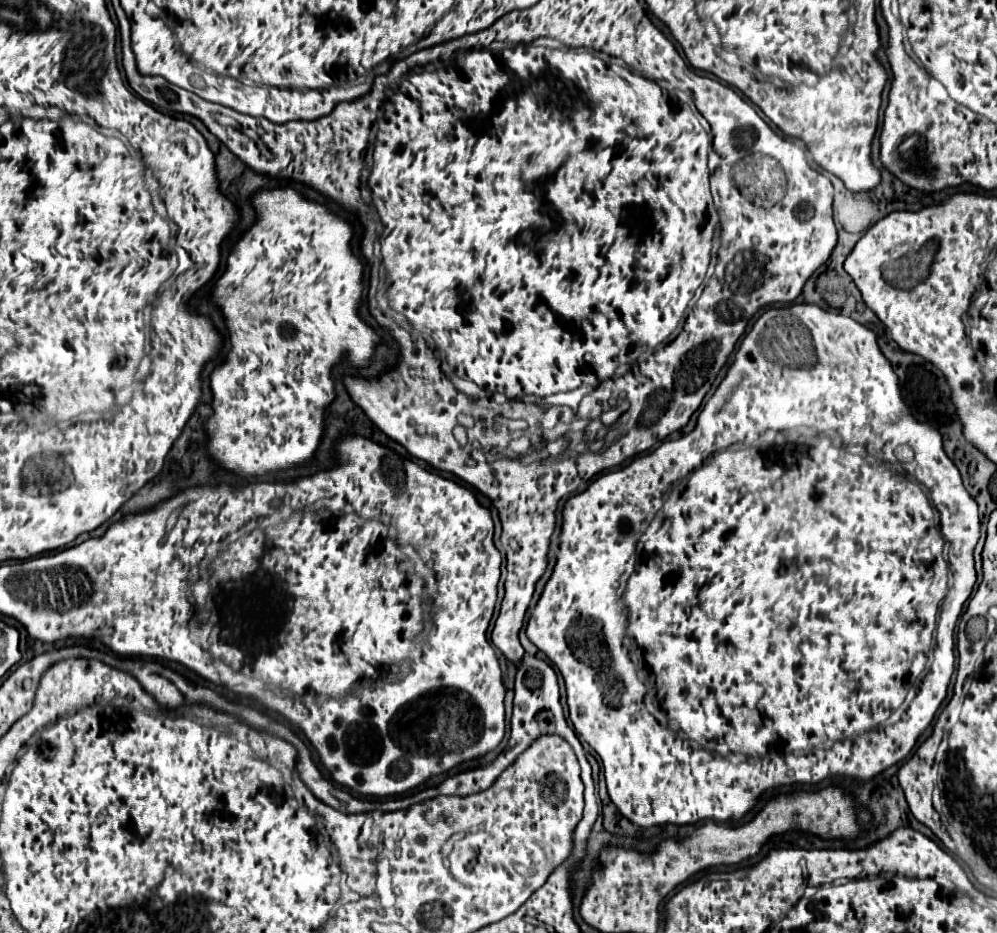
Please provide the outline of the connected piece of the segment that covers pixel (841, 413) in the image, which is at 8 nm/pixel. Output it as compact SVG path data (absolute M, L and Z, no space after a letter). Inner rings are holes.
M792 303L792 305L784 305L784 307L770 307L770 309L766 309L766 311L764 311L764 313L762 313L762 315L760 315L760 317L758 317L758 319L756 319L756 323L754 323L754 325L752 325L752 329L750 329L750 333L748 333L748 335L746 335L746 337L744 337L744 339L742 339L742 343L740 343L740 349L738 349L738 353L736 353L736 357L734 357L734 363L732 363L732 365L730 365L730 369L728 369L728 373L726 373L726 377L724 377L724 379L722 379L722 383L720 383L720 385L718 385L718 389L716 389L716 393L714 393L714 395L712 395L712 397L710 397L710 399L708 399L708 403L706 403L706 405L704 405L704 409L702 409L702 411L700 411L700 415L698 415L698 421L696 421L696 427L694 427L694 429L692 429L692 431L690 431L690 433L688 433L688 435L684 435L684 437L680 437L680 439L678 439L678 441L666 441L666 443L662 443L662 445L660 445L660 447L658 447L658 449L656 449L656 451L652 451L652 453L650 453L650 455L644 455L644 457L642 457L642 459L640 459L640 457L638 457L638 459L634 459L634 461L632 461L632 463L630 463L630 464L629 464L629 465L628 465L628 467L624 467L624 468L622 468L622 469L619 469L619 470L617 470L617 471L609 471L609 472L605 472L605 473L603 473L603 474L601 474L601 475L600 475L600 477L598 477L598 479L594 479L594 481L592 481L592 483L590 483L590 485L588 485L588 489L586 489L586 491L582 491L582 493L578 493L578 495L574 495L574 497L570 497L570 499L568 499L568 501L566 501L566 505L564 505L564 511L562 511L562 517L564 517L564 523L562 523L562 535L560 535L560 551L558 551L558 559L556 559L556 567L554 567L554 573L552 573L552 577L550 577L550 581L548 581L548 583L546 583L546 589L544 589L544 593L542 593L542 597L540 597L540 603L538 603L538 605L536 605L536 607L534 607L534 609L532 609L532 611L530 611L530 619L528 619L528 627L526 627L526 635L528 635L528 639L530 639L530 641L532 641L532 643L534 643L534 645L536 645L536 647L538 647L538 649L542 649L542 651L544 651L544 653L546 653L546 655L548 655L548 659L550 659L550 661L552 661L552 663L554 663L554 665L556 665L556 667L558 667L558 671L560 671L560 673L562 673L562 677L564 677L564 681L566 681L566 689L568 689L568 707L570 707L570 721L572 721L572 725L574 725L574 729L576 729L576 733L578 733L578 735L582 735L582 739L584 739L584 741L586 741L586 743L588 743L588 745L590 745L590 747L592 747L592 749L594 749L594 751L596 751L596 753L598 753L598 755L600 755L600 759L602 759L602 765L604 765L604 773L606 773L606 785L608 785L608 793L610 793L610 799L612 799L612 801L614 801L614 803L616 803L616 807L618 807L618 809L620 809L620 813L622 813L622 815L624 815L624 817L626 817L626 819L630 819L630 821L632 821L632 823L636 823L636 825L640 825L640 827L652 827L652 825L662 825L662 823L678 823L678 825L688 825L688 823L696 823L696 821L702 821L702 819L714 819L714 821L732 821L732 819L736 819L736 821L738 821L738 819L742 819L742 817L744 817L744 813L748 813L748 811L750 811L750 809L752 809L752 807L754 807L754 805L756 805L756 799L758 799L758 797L760 797L760 793L764 793L764 791L766 791L766 789L770 789L770 787L782 787L782 785L794 785L794 783L820 783L820 781L822 781L822 779L826 779L826 777L836 777L836 775L846 775L846 777L856 777L856 779L862 779L862 781L866 781L866 779L872 779L872 777L876 777L876 775L878 775L878 773L882 773L882 771L884 771L884 769L888 769L888 767L890 767L890 765L894 765L894 763L898 763L898 761L902 761L902 759L904 759L904 757L906 757L906 755L908 755L908 753L910 753L910 751L912 751L912 749L914 749L914 745L916 745L916 741L918 741L918 737L920 737L920 733L922 733L922 731L924 731L924 729L926 729L926 727L928 727L928 725L930 725L930 721L932 721L932 717L934 717L934 713L936 713L936 711L938 711L938 707L940 707L940 703L942 703L942 699L944 699L944 697L946 697L946 689L948 689L948 683L950 683L950 677L952 677L952 671L954 671L954 669L955 669L955 660L956 660L956 657L955 657L955 654L954 654L954 649L955 649L955 644L954 644L954 629L955 629L955 626L956 626L956 621L958 621L958 617L960 617L960 611L962 611L962 605L964 605L964 601L966 601L966 599L968 599L968 597L970 597L970 593L972 593L972 589L974 589L974 583L976 583L976 569L974 569L974 547L976 547L976 543L978 543L978 539L980 539L980 517L978 517L978 505L976 505L976 501L972 501L972 497L971 497L971 496L970 496L970 495L968 495L968 491L966 491L966 489L964 489L964 485L963 485L963 482L962 482L962 477L961 477L961 474L960 474L960 471L958 471L958 467L956 467L956 465L954 465L954 463L952 463L952 461L950 461L950 459L948 459L948 455L946 455L946 453L944 453L944 449L942 449L942 437L940 437L940 433L938 433L938 431L936 431L936 429L934 429L934 433L928 433L928 431L932 431L932 427L928 427L928 425L924 425L924 423L918 423L918 421L916 421L916 419L914 419L914 417L912 417L912 415L910 415L910 413L908 413L908 407L906 407L906 405L904 405L904 401L902 401L902 397L900 397L900 387L898 387L898 377L896 377L896 373L894 373L894 369L892 369L892 365L890 365L890 363L888 363L888 359L886 359L886 357L884 357L884 355L882 355L882 351L880 351L880 347L878 347L878 343L876 343L876 335L874 335L874 333L872 333L872 331L870 331L870 329L868 329L868 327L864 327L864 325L860 325L860 323L856 323L856 321L854 321L854 319L852 319L852 317L846 317L846 315L840 315L840 313L830 313L830 311L824 311L824 309L822 309L822 307L818 307L818 305L814 305L814 303ZM736 443L744 443L744 445L746 445L746 447L742 447L742 449L736 449L736 447L732 447L732 445L736 445ZM898 445L910 445L910 447L912 447L912 449L914 449L914 459L912 459L912 461L910 461L910 463L900 463L900 469L902 469L902 471L904 471L904 473L908 473L908 477L912 477L912 479L916 479L916 481L918 481L918 483L916 483L916 481L910 481L910 479L906 479L906 477L902 477L902 475L898 475L898 473L894 473L894 471L886 471L886 469L882 469L882 467L872 467L872 465L878 465L878 464L875 464L875 463L876 463L876 462L880 462L880 461L879 461L879 460L877 460L877 459L882 459L882 461L896 461L896 457L894 457L894 449L896 449L896 447L898 447ZM644 521L650 521L650 525L648 525L648 529L646 529L646 531L644 531L644 533L642 533L642 537L640 537L640 529L644 529ZM626 575L630 575L630 579L628 579L628 585L626 585L626 591L624 591L624 601L626 601L626 605L628 605L628 613L626 613L626 605L624 605L624 601L622 601L622 589L624 589L624 581L622 581L622 577L626 577ZM624 625L628 625L628 629L626 629L626 635L628 635L628 637L630 637L630 639L632 639L632 641L634 641L634 643L636 643L636 645L638 645L638 647L648 647L648 667L650 667L650 671L652 671L652 673L654 673L654 675L656 675L656 681L658 681L658 685L660 685L660 687L662 687L662 689L664 689L664 699L666 699L666 713L668 713L668 725L670 725L670 727L674 727L674 729L682 729L682 733L684 733L684 735L686 735L686 739L684 739L684 737L672 737L672 733L664 733L664 729L668 729L668 727L664 727L664 725L660 725L660 723L658 723L658 721L656 721L656 719L655 719L655 718L654 718L654 716L652 716L652 715L651 715L651 714L650 714L650 713L649 713L649 712L648 712L648 711L647 711L647 710L646 710L646 707L644 707L644 695L646 695L646 687L644 687L644 683L642 683L642 681L640 681L640 679L638 679L638 675L636 675L636 665L634 665L634 663L632 663L632 659L630 659L630 653L628 653L628 649L626 649L626 647L624 647L624 643L622 643L622 639L624 639ZM596 665L598 665L598 667L600 667L600 669L602 669L602 673L600 673L600 675L596 675ZM902 701L910 701L910 705L908 705L908 709L906 709L906 715L904 715L904 717L902 717L902 719L900 719L900 721L898 721L898 723L896 723L896 727L888 727L888 729L880 729L880 731L874 731L874 729L876 729L876 727L880 727L880 725L884 725L884 723L886 723L886 719L888 719L888 717L890 717L890 715L892 715L892 711L894 711L894 709L896 709L896 707L900 707L900 703L902 703ZM690 741L698 741L698 743L700 743L700 745L702 745L702 747L704 747L704 749L706 749L706 751L700 751L700 749L694 749L694 747L692 747L692 743L690 743ZM730 753L740 753L740 755L744 755L744 757L746 757L746 759L744 759L744 761L740 761L740 763L732 763L732 761L728 761L728 759L726 759L726 755L730 755Z

